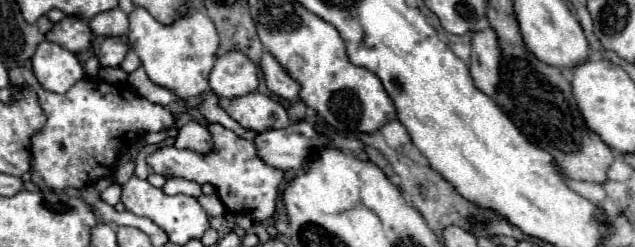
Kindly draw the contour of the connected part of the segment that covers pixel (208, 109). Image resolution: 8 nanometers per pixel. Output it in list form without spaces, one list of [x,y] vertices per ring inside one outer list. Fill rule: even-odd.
[[[204,96],[202,98],[202,104],[200,104],[200,114],[208,120],[208,122],[220,122],[224,128],[230,128],[232,132],[236,132],[238,136],[242,138],[254,138],[256,134],[252,130],[244,130],[236,120],[232,120],[224,108],[218,106],[218,98],[212,98],[212,96]]]

